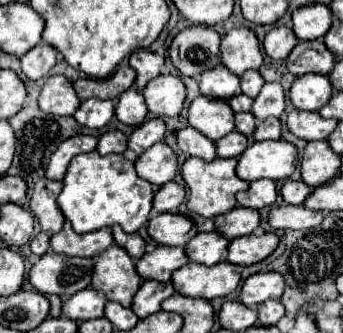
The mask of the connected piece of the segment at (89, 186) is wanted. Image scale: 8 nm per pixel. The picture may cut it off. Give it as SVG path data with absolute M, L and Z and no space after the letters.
M87 152L71 160L63 178L63 190L57 198L57 206L71 222L77 234L87 234L99 228L119 224L125 232L137 232L151 212L153 188L147 180L139 178L135 164L121 154L101 156L99 152Z

